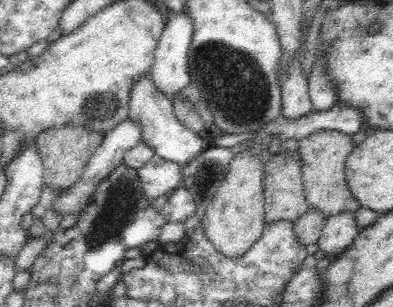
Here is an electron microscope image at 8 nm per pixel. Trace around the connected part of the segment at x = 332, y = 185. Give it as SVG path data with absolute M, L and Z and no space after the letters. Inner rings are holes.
M320 128L299 142L298 149L303 162L301 169L306 201L310 208L320 209L326 219L343 211L355 212L361 208L346 180L345 162L357 144L353 136L354 134L346 134L339 130Z

